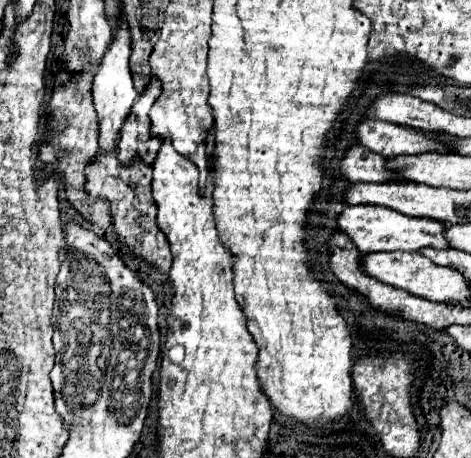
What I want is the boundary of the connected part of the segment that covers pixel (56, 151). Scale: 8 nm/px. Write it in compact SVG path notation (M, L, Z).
M60 71L56 75L56 83L64 85L60 89L54 89L46 109L50 123L48 125L48 139L40 143L38 151L38 169L54 169L64 177L66 185L66 199L72 203L72 207L90 223L98 225L102 231L106 231L112 225L110 217L110 205L106 199L90 199L88 193L84 191L86 183L86 165L92 163L100 151L98 147L98 119L96 111L92 107L92 77L90 75L70 75L68 71Z

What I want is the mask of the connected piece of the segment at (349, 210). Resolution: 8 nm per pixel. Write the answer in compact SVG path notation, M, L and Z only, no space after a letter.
M348 205L338 217L338 227L344 231L350 241L358 247L360 253L376 253L376 251L420 251L424 247L448 249L450 243L444 237L444 223L436 219L424 217L408 217L404 213L392 211L388 207L372 207L372 205Z

